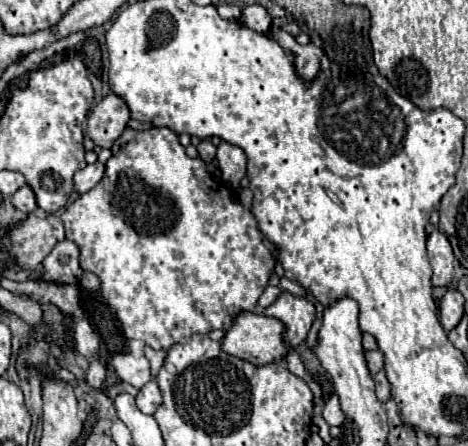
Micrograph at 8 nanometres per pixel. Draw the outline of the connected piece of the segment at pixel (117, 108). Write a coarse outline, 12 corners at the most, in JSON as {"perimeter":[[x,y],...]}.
{"perimeter":[[109,94],[91,112],[87,134],[111,148],[127,128],[129,108]]}

